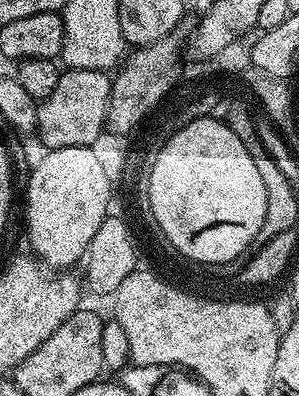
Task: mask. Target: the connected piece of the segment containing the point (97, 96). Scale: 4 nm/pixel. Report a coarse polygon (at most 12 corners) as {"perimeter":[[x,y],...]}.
{"perimeter":[[63,71],[37,105],[47,149],[90,146],[107,127],[111,77]]}

